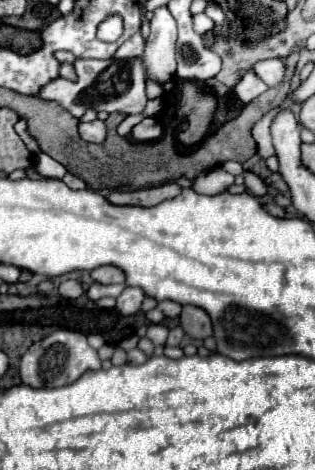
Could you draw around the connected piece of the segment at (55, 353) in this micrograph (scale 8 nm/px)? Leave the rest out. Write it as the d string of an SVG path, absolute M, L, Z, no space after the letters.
M57 329L49 337L41 339L39 343L33 343L27 349L27 353L21 357L19 375L21 375L21 383L41 389L41 387L63 387L75 383L83 373L97 369L101 369L101 361L97 357L97 351L89 347L87 337L79 331Z

